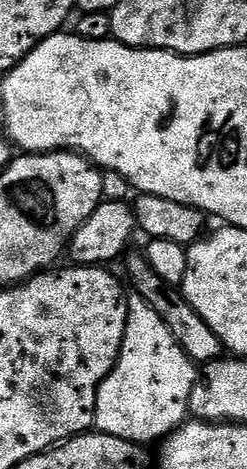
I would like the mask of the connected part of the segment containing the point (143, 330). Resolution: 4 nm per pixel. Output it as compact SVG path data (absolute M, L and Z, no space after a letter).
M142 297L131 298L118 361L96 395L94 429L120 439L147 443L153 437L169 434L187 420L192 387L200 369L176 343L172 331L164 327L164 319Z

